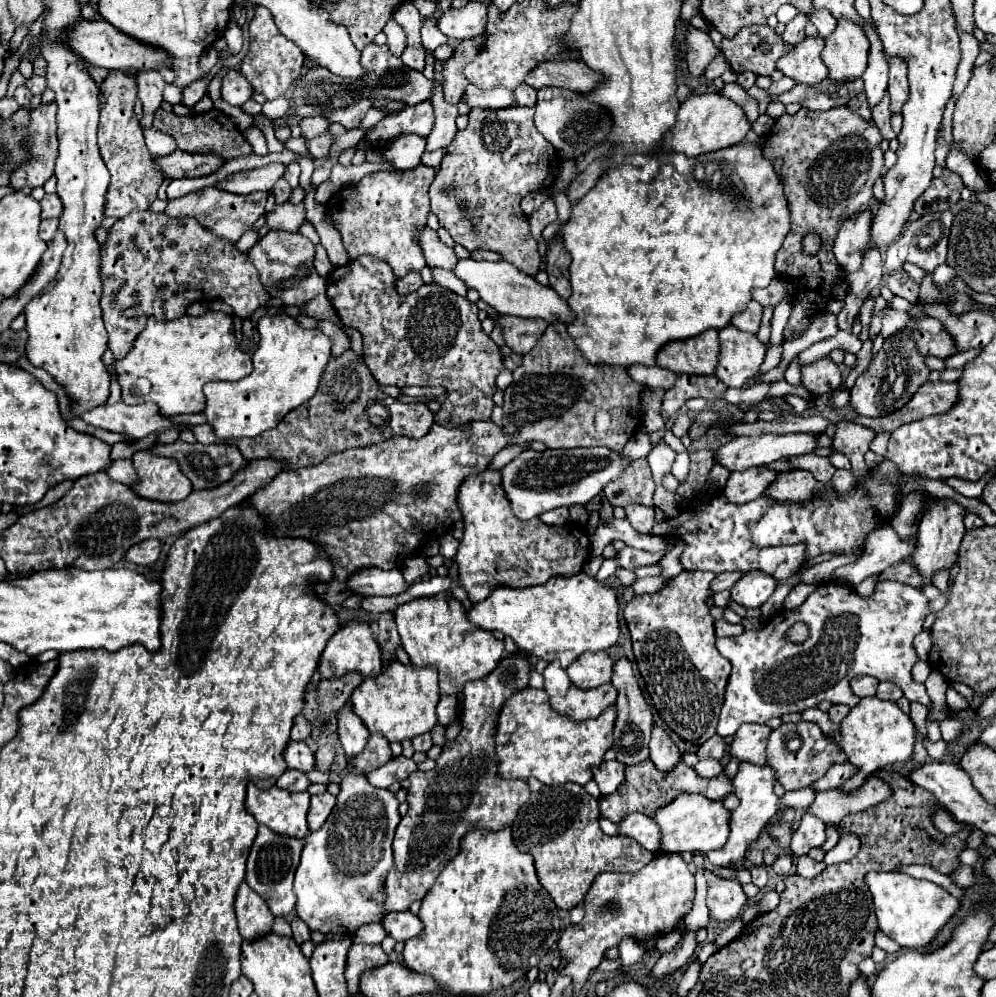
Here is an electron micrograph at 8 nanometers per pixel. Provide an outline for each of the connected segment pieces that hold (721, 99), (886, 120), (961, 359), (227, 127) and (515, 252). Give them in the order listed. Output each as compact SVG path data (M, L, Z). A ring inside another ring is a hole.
M690 94L678 110L676 124L664 134L658 152L676 154L682 152L686 156L700 156L706 152L714 152L720 148L728 148L738 144L746 132L750 130L750 122L746 120L744 110L722 94Z
M888 94L884 96L884 102L880 102L880 106L876 106L876 110L872 110L872 120L876 122L876 126L880 128L884 138L896 138L896 134L890 128L890 102L888 102Z
M966 350L966 352L960 352L960 354L952 356L952 358L948 358L946 364L948 364L948 368L962 368L968 362L972 362L972 358L976 358L978 354L980 354L980 350Z
M160 108L156 118L154 118L154 128L160 130L162 134L172 136L176 140L178 148L186 150L186 152L222 154L224 160L252 154L250 142L242 136L242 132L234 126L234 122L226 114L222 114L220 110L208 110L208 112L202 112L202 114L194 114L194 116L176 116L174 112L166 112L166 110Z
M472 108L468 116L468 128L460 130L448 146L450 152L444 156L430 186L432 214L436 214L440 226L448 230L456 244L468 250L478 246L496 250L506 262L534 276L540 270L540 252L520 210L520 200L528 192L542 190L544 180L556 172L556 150L536 130L534 108ZM444 188L452 188L454 194L452 190L444 192ZM460 206L466 212L460 212Z

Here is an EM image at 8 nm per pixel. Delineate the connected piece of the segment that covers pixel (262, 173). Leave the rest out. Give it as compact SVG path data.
M268 164L256 170L242 170L242 172L232 174L226 182L222 182L220 188L232 194L250 194L256 190L268 192L276 184L276 180L284 176L284 172L286 172L284 164Z

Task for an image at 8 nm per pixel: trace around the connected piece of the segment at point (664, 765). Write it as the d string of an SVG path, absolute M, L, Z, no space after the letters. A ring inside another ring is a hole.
M654 726L654 730L652 730L650 760L656 764L656 768L660 772L670 772L676 766L676 762L680 762L680 750L678 750L678 746L658 726Z

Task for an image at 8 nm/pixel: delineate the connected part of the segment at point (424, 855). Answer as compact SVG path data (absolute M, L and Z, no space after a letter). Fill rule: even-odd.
M516 650L516 652L506 652L502 656L502 660L498 662L496 670L492 670L492 674L488 674L488 678L476 680L476 682L468 682L468 686L464 686L462 690L462 714L460 714L460 726L464 730L460 730L460 734L448 742L442 748L440 758L436 760L436 768L434 772L412 772L408 776L410 788L408 788L408 814L400 820L398 828L396 828L396 836L392 842L392 850L394 850L394 866L388 872L384 890L386 890L386 900L384 900L384 912L402 912L408 910L410 904L414 900L422 900L424 894L430 890L432 882L438 878L438 874L444 870L444 866L456 856L458 846L460 846L460 838L472 830L472 828L490 828L490 830L498 830L510 822L514 822L520 806L530 798L530 788L526 780L502 780L498 776L498 758L496 758L496 750L494 750L494 736L496 736L496 714L500 714L500 706L504 706L504 702L528 688L528 680L530 680L530 660L528 654L524 654L524 650Z

